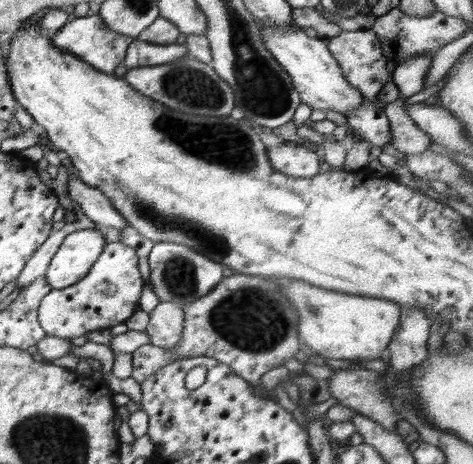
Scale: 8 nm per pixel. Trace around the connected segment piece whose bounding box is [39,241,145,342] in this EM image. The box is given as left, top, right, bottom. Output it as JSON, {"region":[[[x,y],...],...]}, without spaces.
{"region":[[[122,241],[108,243],[108,250],[104,250],[104,258],[96,262],[96,270],[84,278],[84,282],[76,282],[76,286],[69,286],[66,289],[51,289],[51,292],[43,298],[39,306],[39,322],[47,335],[63,339],[72,339],[78,342],[78,336],[84,336],[94,330],[110,329],[116,324],[125,323],[134,312],[140,310],[138,302],[144,290],[143,276],[140,276],[139,255],[131,246],[126,246]]]}

